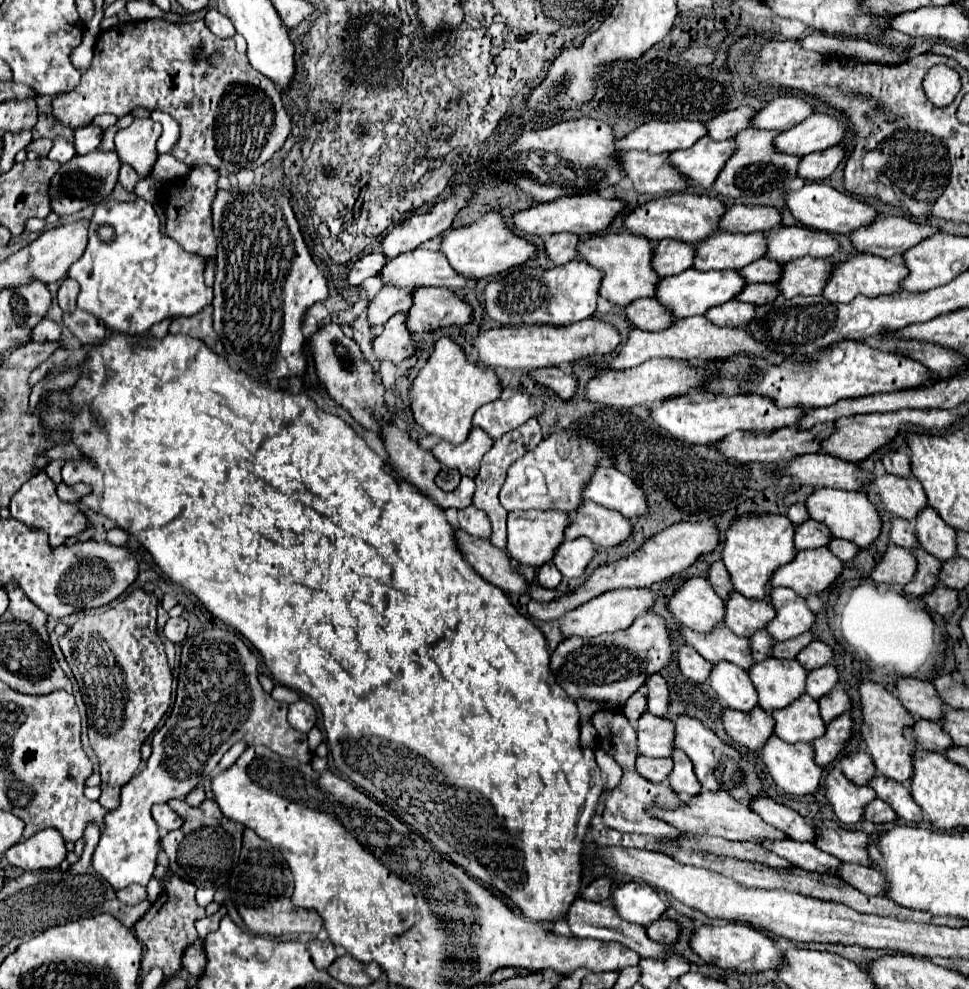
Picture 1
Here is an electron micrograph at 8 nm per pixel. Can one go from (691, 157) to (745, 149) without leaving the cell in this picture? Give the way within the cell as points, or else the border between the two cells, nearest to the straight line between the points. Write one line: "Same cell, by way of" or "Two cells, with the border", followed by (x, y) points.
Two cells, with the border (712, 189), (718, 174), (722, 171), (723, 165), (726, 164), (728, 158), (734, 153), (735, 142), (732, 139)

